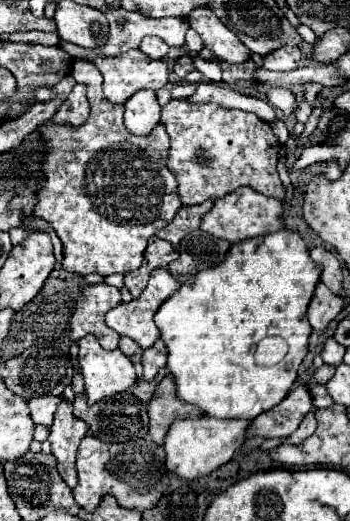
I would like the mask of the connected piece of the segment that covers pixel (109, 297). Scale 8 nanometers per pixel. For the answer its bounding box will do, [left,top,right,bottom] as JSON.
[70,283,120,349]

